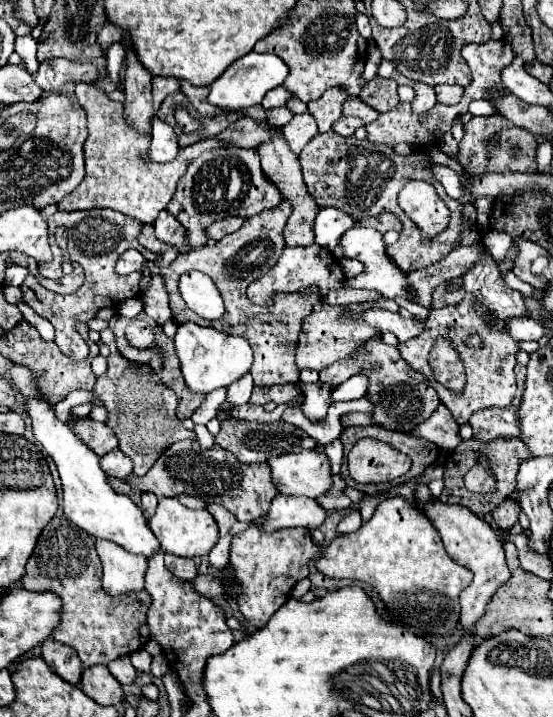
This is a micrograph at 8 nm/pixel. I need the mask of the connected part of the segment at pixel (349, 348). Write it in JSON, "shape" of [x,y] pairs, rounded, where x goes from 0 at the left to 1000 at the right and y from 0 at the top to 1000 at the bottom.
{"shape":[[[682,417],[682,420],[664,420],[664,423],[635,423],[635,425],[584,425],[580,434],[555,439],[544,467],[541,467],[541,481],[537,481],[537,512],[541,515],[570,515],[580,517],[584,512],[631,498],[653,481],[660,481],[671,470],[682,467],[678,459],[667,459],[660,450],[642,450],[642,448],[617,448],[620,439],[642,439],[642,437],[660,437],[660,431],[685,428],[685,431],[703,431],[703,434],[722,434],[722,425],[707,417]]]}

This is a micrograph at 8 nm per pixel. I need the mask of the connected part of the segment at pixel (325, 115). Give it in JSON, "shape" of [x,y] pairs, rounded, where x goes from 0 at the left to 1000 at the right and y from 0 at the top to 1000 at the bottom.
{"shape":[[[595,124],[580,138],[557,144],[557,155],[571,169],[577,185],[599,181],[602,172],[617,163],[617,146],[624,141],[620,124]]]}

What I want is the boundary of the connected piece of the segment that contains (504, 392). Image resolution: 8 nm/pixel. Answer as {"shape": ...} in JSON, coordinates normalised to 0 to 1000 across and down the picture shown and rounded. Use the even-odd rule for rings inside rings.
{"shape":[[[870,358],[866,367],[848,381],[841,381],[837,392],[841,392],[841,406],[844,406],[837,420],[819,425],[816,431],[779,431],[765,464],[758,470],[740,473],[740,476],[722,481],[725,498],[743,509],[743,515],[765,520],[776,529],[776,534],[794,548],[797,562],[816,573],[819,584],[830,593],[848,590],[848,582],[866,570],[920,568],[924,565],[924,559],[931,554],[931,545],[935,545],[931,523],[928,523],[931,495],[942,487],[939,487],[939,478],[928,476],[920,470],[920,464],[913,464],[913,448],[920,448],[920,442],[949,442],[949,439],[957,439],[942,409],[928,406],[906,389],[906,381],[899,378],[899,370],[884,358]],[[794,467],[812,470],[819,476],[819,481],[826,484],[826,490],[830,490],[830,495],[834,495],[834,501],[841,506],[844,537],[841,537],[837,548],[819,548],[819,545],[805,543],[797,534],[790,534],[787,526],[783,526],[779,512],[772,509],[779,481],[783,481],[787,470],[794,470]],[[852,467],[866,467],[873,481],[870,484],[844,484],[841,476]]]}

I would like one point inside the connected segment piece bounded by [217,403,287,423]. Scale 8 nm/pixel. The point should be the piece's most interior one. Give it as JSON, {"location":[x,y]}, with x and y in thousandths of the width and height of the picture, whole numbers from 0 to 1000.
{"location":[452,575]}

